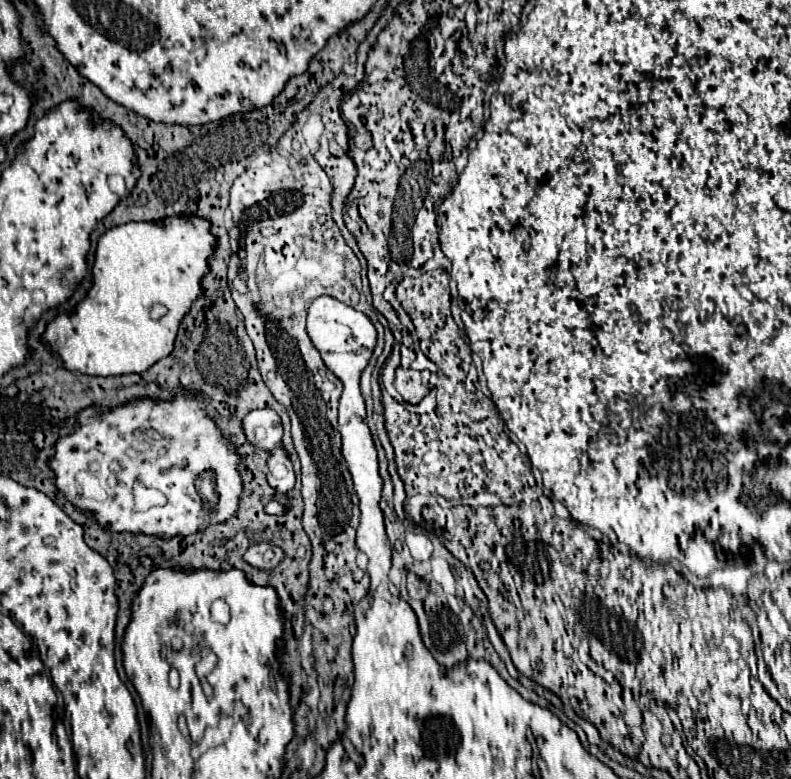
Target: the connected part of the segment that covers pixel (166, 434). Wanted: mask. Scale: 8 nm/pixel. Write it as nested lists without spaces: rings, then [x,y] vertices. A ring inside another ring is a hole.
[[[179,393],[175,401],[131,401],[125,407],[117,407],[113,411],[103,413],[99,407],[89,407],[81,411],[79,415],[79,427],[73,435],[61,437],[55,443],[55,457],[51,459],[51,467],[57,473],[57,489],[79,509],[91,511],[99,525],[109,527],[111,531],[131,531],[131,533],[147,533],[157,537],[173,537],[173,535],[189,535],[195,531],[201,531],[207,527],[209,521],[223,523],[227,521],[239,505],[239,497],[243,491],[241,475],[239,475],[239,455],[235,453],[235,447],[225,441],[221,431],[217,429],[215,421],[203,413],[203,401],[199,401],[193,395]],[[203,471],[215,471],[217,491],[219,491],[219,503],[205,511],[201,505],[201,497],[195,491],[195,477]],[[77,473],[91,473],[99,479],[99,499],[85,497],[83,485],[77,481]],[[141,481],[145,487],[153,487],[161,493],[165,493],[167,503],[163,507],[151,507],[147,511],[135,511],[135,497],[133,497],[133,483]]]

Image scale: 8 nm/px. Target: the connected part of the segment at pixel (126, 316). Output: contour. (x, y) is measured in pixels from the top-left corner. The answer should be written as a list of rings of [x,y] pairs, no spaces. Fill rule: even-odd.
[[[193,215],[165,217],[161,221],[125,223],[109,229],[99,237],[97,259],[93,265],[93,287],[87,297],[77,305],[71,315],[57,315],[43,335],[53,351],[63,359],[69,371],[83,375],[115,377],[127,373],[145,373],[153,363],[167,357],[173,351],[173,343],[179,331],[179,323],[191,309],[193,301],[201,295],[201,277],[209,273],[209,257],[217,247],[217,237],[211,233],[209,219]],[[155,303],[167,307],[167,315],[151,319],[149,311]]]

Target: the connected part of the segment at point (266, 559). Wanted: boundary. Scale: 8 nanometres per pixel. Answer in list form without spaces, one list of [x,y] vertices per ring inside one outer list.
[[[263,543],[251,545],[245,553],[245,561],[257,569],[273,569],[279,565],[283,557],[285,557],[283,549],[269,549],[269,547],[263,547]]]

